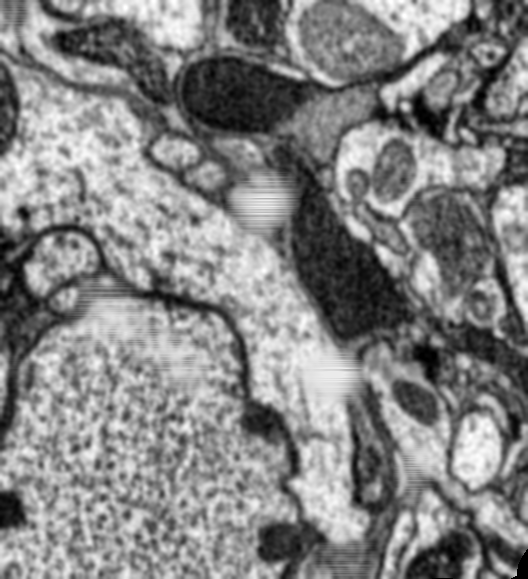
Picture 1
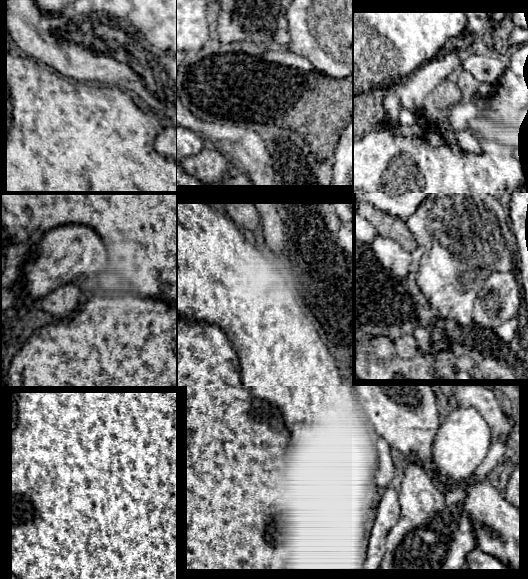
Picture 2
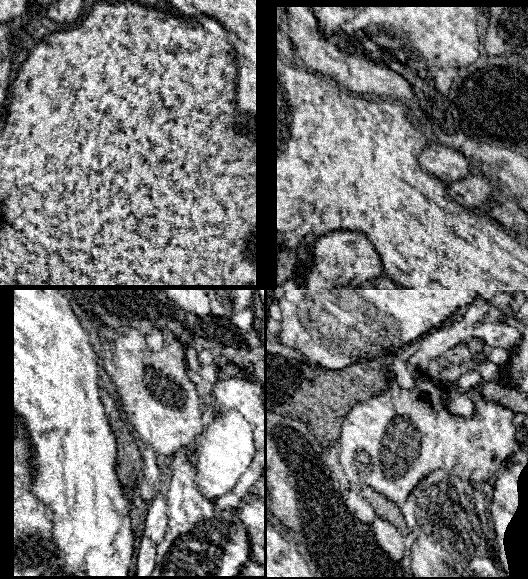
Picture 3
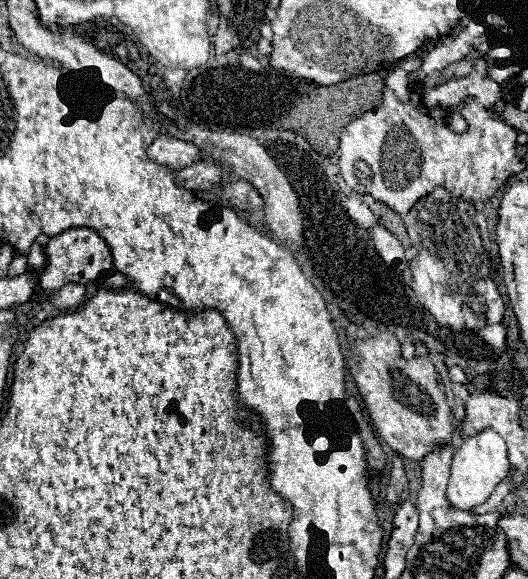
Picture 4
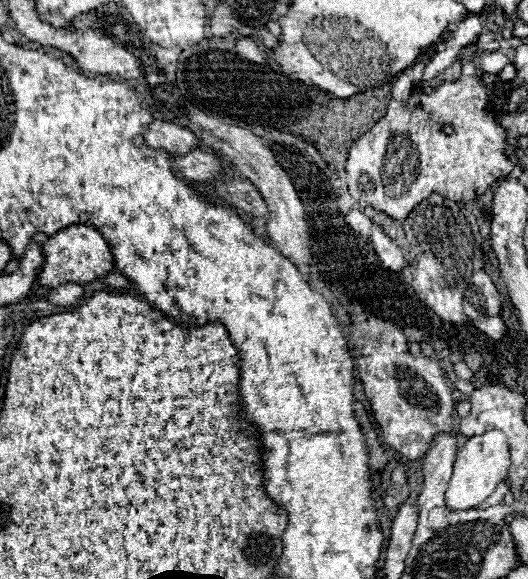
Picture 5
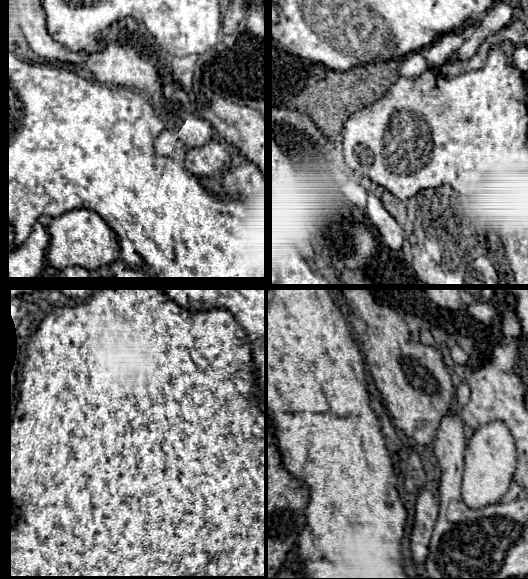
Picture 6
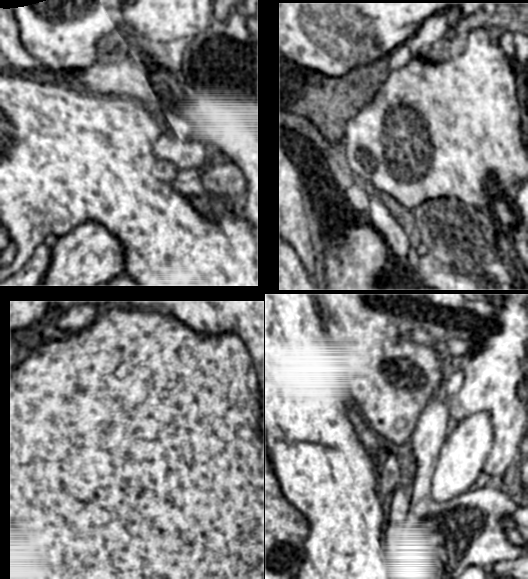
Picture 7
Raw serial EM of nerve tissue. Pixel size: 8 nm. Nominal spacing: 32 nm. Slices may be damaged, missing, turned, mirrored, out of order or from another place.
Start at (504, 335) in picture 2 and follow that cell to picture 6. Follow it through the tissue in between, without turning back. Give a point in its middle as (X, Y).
(486, 314)

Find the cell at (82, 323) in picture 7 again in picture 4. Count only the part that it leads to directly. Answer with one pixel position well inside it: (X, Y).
(70, 296)

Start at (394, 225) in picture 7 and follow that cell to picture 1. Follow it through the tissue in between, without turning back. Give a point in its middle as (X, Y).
(393, 263)

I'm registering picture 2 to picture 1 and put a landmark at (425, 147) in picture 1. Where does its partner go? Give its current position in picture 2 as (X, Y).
(432, 160)

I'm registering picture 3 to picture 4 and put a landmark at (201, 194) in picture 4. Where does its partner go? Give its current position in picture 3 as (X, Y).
(470, 210)

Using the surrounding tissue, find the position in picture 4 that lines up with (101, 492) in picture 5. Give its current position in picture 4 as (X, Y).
(104, 492)

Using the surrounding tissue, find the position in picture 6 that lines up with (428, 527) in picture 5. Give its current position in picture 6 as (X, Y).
(448, 518)

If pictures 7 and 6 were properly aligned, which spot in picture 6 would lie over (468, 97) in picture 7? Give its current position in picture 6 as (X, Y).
(479, 107)

